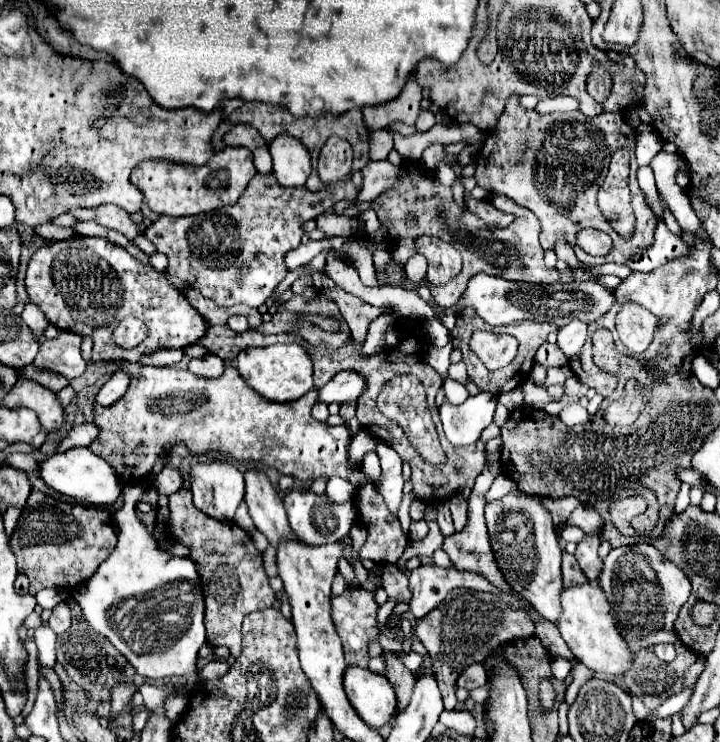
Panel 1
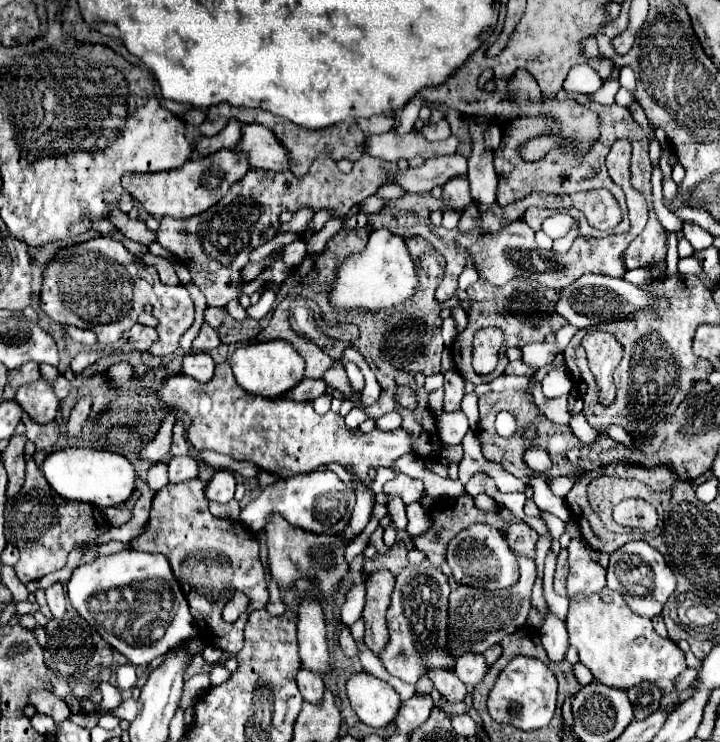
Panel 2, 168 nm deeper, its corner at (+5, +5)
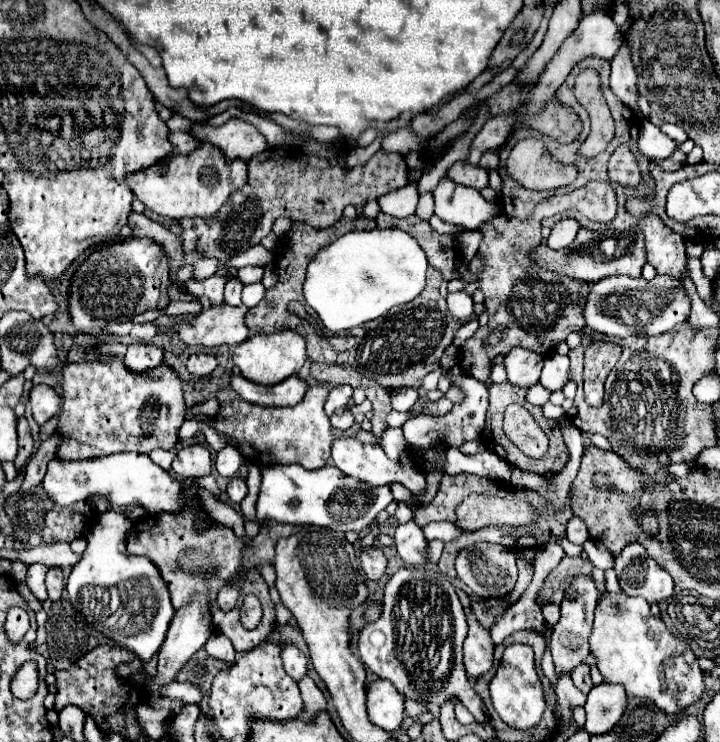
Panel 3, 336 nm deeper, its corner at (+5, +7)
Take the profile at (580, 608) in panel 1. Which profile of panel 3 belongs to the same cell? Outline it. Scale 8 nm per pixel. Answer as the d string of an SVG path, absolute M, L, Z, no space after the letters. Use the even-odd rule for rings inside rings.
M606 592L598 604L596 604L596 616L594 616L594 628L590 634L590 654L596 658L596 666L606 682L616 682L626 688L628 696L636 698L648 698L652 700L660 710L676 712L686 710L688 706L696 704L704 696L704 672L698 666L696 654L692 648L676 638L660 618L652 616L650 604L636 596L624 596L624 594L610 594Z

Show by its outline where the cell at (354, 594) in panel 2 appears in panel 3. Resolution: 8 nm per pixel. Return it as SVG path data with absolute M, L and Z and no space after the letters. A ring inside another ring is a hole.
M438 566L402 568L384 588L384 612L380 620L362 626L358 634L358 652L362 662L374 674L390 680L406 698L442 704L454 694L476 720L484 724L488 720L486 708L462 666L462 644L466 634L468 624L464 608L452 582L438 570Z

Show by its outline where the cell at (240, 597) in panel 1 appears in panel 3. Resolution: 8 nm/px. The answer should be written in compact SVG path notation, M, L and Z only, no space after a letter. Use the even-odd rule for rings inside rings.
M190 504L188 508L184 508L178 514L154 514L154 516L148 516L148 518L136 522L132 526L132 530L128 532L126 542L128 542L130 554L148 556L154 560L154 564L158 564L160 574L164 576L164 582L168 584L174 608L186 606L192 600L192 596L196 596L196 594L208 596L214 630L224 634L226 638L230 638L236 652L248 652L252 648L256 648L256 644L260 644L260 640L264 640L270 634L270 630L274 628L276 618L274 618L274 604L268 596L268 584L264 582L264 578L260 576L260 572L256 568L244 570L244 564L242 564L244 542L232 532L232 528L212 522L208 516L204 516L202 510L198 508L198 504ZM196 520L206 520L208 528L198 530ZM236 580L240 580L238 582L240 584L240 600L234 610L222 612L216 604L218 592L228 584L236 584ZM252 592L262 602L264 618L256 630L246 630L240 624L238 614L240 614L242 598Z

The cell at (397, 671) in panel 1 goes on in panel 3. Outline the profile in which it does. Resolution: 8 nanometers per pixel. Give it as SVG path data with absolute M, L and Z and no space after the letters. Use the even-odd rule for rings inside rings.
M364 548L362 550L362 570L368 580L380 580L386 572L386 556L376 548Z

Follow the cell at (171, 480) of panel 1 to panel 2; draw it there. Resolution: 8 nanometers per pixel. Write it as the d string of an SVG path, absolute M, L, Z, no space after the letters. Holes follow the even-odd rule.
M174 456L168 462L168 476L170 482L186 482L198 478L198 462L192 456Z

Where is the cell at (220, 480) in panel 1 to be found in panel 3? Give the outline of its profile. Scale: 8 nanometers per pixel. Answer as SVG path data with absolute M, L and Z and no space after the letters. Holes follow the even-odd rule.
M234 476L230 480L230 484L226 486L226 494L228 494L230 502L236 502L236 504L240 504L240 500L246 496L246 492L248 492L246 482L242 478L238 478L238 476Z

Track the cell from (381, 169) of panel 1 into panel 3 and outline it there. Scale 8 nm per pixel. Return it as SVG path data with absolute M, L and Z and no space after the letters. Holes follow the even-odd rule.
M456 162L448 168L446 178L464 184L464 186L472 186L476 190L482 190L484 186L488 186L488 172L480 166L472 166L466 162Z

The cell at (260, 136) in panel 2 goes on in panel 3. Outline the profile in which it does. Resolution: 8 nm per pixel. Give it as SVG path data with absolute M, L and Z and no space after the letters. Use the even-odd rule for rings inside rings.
M232 118L218 128L194 124L190 128L190 134L222 148L222 152L228 160L242 158L244 162L248 162L256 154L262 154L268 150L266 138L252 124L238 120L238 118Z

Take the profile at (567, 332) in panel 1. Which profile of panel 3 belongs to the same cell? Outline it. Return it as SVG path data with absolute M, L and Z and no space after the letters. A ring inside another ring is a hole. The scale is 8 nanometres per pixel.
M512 348L512 352L504 358L508 380L524 388L538 384L542 364L544 364L544 356L528 348Z

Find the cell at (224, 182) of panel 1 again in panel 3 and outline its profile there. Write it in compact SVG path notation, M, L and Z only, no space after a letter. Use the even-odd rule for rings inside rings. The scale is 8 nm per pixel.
M206 142L202 148L194 150L188 156L172 154L170 158L160 160L160 164L154 164L152 168L128 174L124 180L134 196L158 216L170 220L186 216L212 218L224 204L224 200L236 188L242 188L246 184L246 164L244 160L226 160L220 148Z

